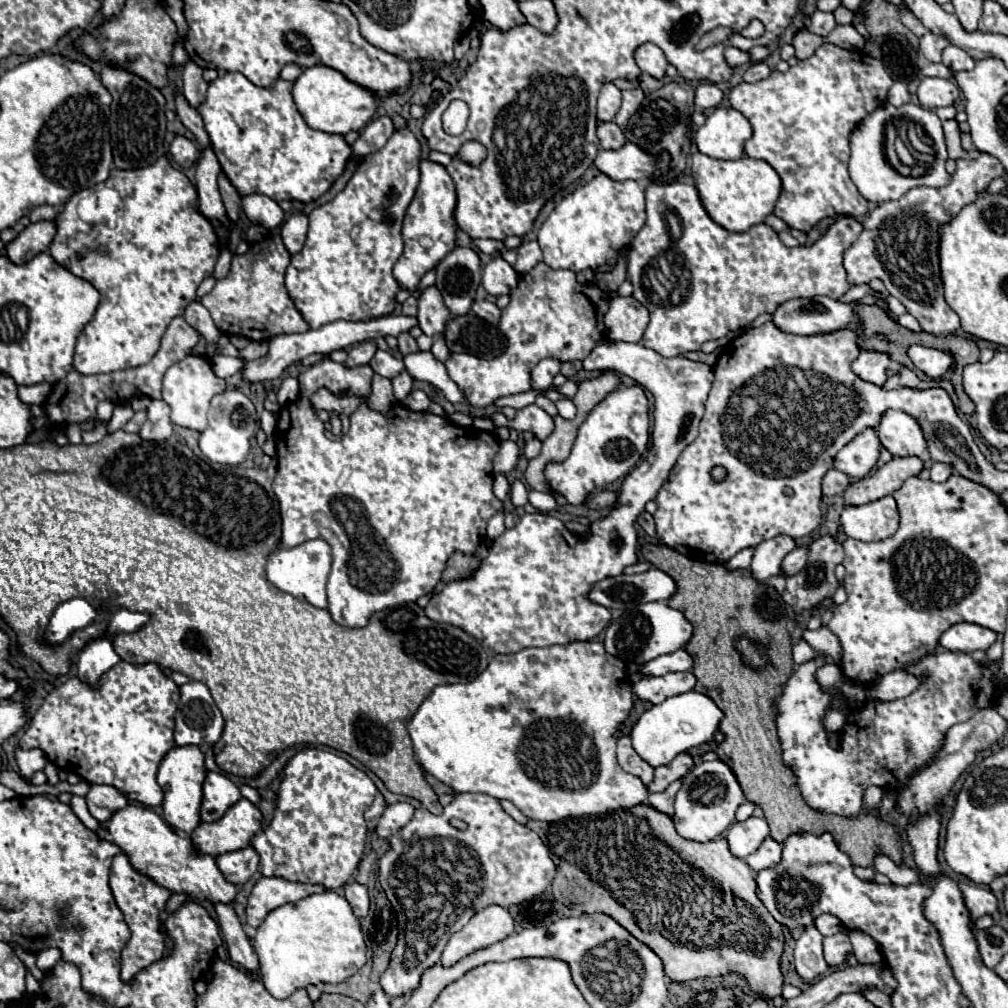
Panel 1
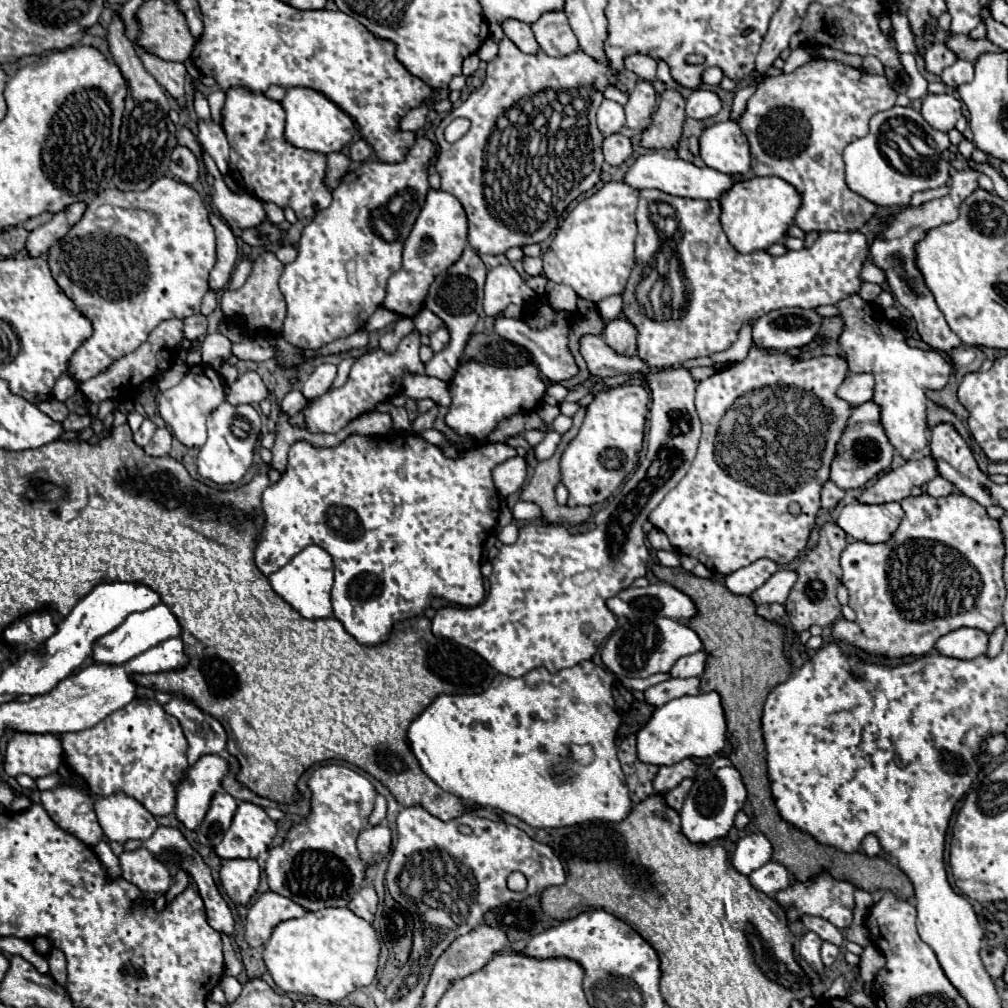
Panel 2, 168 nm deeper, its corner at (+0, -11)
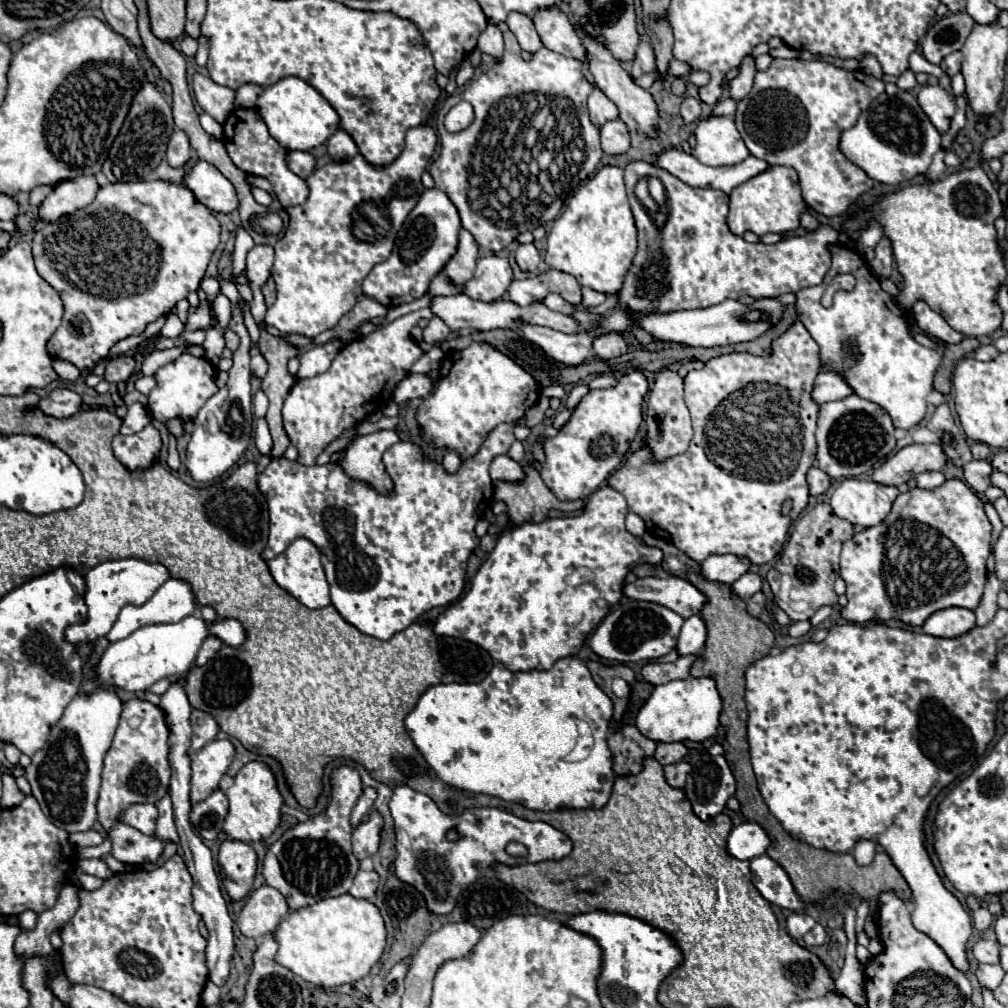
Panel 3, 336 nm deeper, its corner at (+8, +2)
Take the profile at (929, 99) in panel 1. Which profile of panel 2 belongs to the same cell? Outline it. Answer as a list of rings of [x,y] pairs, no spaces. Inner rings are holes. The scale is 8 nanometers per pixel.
[[[930,93],[922,99],[920,113],[934,129],[948,133],[950,129],[956,127],[956,121],[962,115],[962,103],[948,93],[942,93],[942,95]]]

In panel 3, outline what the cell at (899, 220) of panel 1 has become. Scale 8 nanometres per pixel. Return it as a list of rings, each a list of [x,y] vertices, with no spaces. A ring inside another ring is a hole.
[[[918,300],[912,306],[912,312],[914,312],[916,324],[930,338],[936,338],[936,340],[940,340],[944,344],[956,344],[956,342],[960,342],[964,338],[960,332],[956,332],[954,328],[950,328],[948,322],[938,312],[934,312],[924,300]]]

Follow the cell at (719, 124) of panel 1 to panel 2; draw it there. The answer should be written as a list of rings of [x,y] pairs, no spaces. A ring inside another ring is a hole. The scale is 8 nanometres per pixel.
[[[736,121],[714,123],[700,135],[702,161],[720,173],[750,173],[748,139]]]

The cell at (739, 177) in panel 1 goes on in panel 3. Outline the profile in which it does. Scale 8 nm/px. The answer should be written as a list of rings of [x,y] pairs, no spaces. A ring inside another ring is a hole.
[[[770,166],[762,174],[742,182],[730,192],[730,212],[728,212],[728,228],[732,234],[742,236],[744,232],[754,232],[758,236],[768,232],[790,232],[796,230],[800,214],[806,210],[806,204],[800,194],[798,174],[788,166]]]

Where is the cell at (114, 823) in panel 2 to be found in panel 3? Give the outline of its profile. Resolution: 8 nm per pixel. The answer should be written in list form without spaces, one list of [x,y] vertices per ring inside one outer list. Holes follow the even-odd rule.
[[[130,804],[128,808],[124,808],[120,812],[118,820],[128,826],[134,826],[142,834],[154,834],[156,816],[158,816],[158,812],[156,812],[154,804]]]

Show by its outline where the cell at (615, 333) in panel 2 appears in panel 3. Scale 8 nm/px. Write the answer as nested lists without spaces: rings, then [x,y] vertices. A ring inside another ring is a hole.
[[[608,332],[608,334],[600,334],[596,340],[594,340],[594,352],[608,360],[608,358],[616,358],[616,356],[622,356],[628,352],[628,346],[624,342],[624,338],[616,332]]]

